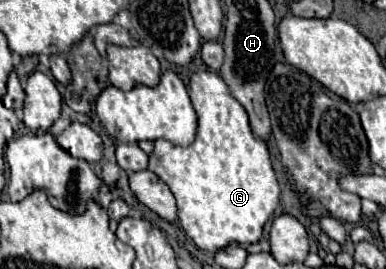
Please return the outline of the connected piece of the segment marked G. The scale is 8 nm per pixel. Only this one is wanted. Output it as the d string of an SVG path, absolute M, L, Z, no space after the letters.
M198 70L190 76L188 94L198 114L196 140L182 148L156 140L148 170L154 172L178 202L182 230L204 252L218 252L236 242L242 246L260 240L264 224L280 200L280 186L272 168L268 146L254 136L244 106L230 94L220 74Z

